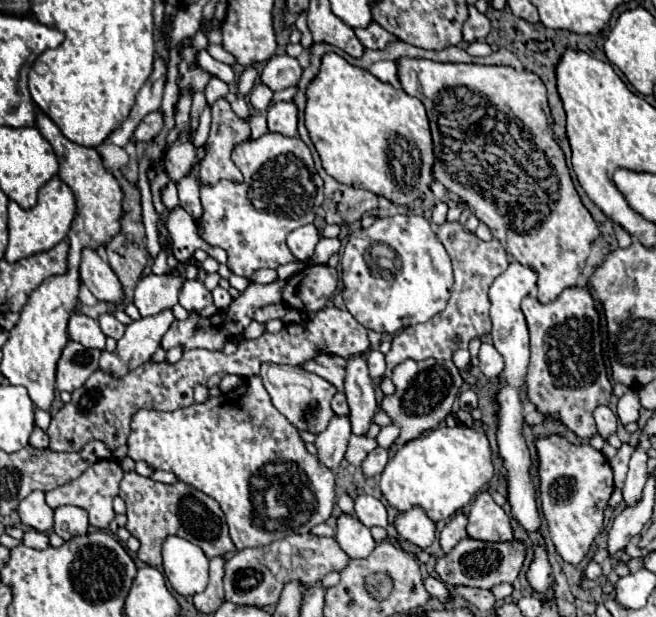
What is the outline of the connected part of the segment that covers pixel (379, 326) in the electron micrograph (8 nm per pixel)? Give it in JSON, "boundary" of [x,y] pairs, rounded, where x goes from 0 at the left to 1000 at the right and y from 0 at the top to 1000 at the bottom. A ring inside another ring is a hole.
{"boundary":[[[605,347],[575,353],[563,370],[532,382],[520,412],[520,454],[526,496],[541,519],[578,541],[602,541],[611,532],[651,522],[681,496],[691,438],[657,363],[636,347]]]}

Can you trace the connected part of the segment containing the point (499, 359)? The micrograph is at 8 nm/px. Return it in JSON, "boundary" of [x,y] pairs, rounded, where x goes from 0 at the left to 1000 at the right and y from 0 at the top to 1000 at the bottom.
{"boundary":[[[736,554],[730,564],[730,596],[742,613],[758,609],[767,600],[767,577],[761,577],[761,571],[752,564],[752,558]]]}

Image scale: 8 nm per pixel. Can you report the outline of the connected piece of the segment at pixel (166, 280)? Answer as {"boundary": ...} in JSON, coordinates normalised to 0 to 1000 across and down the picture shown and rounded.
{"boundary":[[[273,444],[218,447],[206,467],[206,486],[203,486],[215,515],[236,512],[248,502],[261,502],[270,493],[276,460],[279,460],[279,447]]]}

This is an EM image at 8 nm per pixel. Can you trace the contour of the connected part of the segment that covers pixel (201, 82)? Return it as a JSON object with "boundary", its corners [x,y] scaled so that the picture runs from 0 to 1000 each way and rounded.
{"boundary":[[[276,91],[276,100],[273,100],[270,113],[273,113],[273,149],[282,149],[285,143],[294,152],[309,149],[316,133],[325,126],[325,120],[313,117],[300,100],[288,100],[285,94],[279,97],[279,91]]]}

